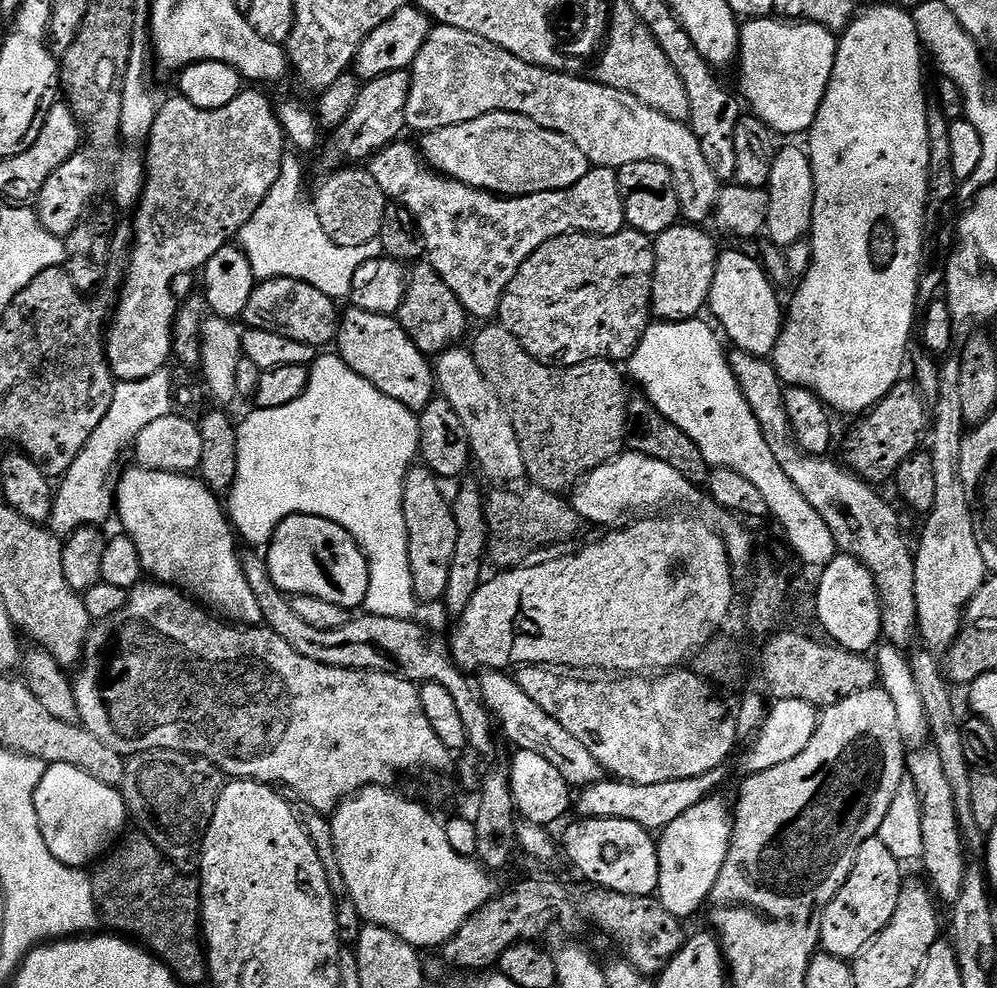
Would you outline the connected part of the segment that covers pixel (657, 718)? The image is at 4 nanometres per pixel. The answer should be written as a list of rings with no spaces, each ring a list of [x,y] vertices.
[[[524,666],[517,671],[520,673],[515,673],[514,679],[518,682],[518,686],[522,686],[522,690],[526,690],[528,697],[534,698],[534,702],[538,702],[538,706],[542,706],[542,710],[546,710],[546,714],[550,714],[550,718],[554,718],[554,722],[559,722],[569,734],[574,734],[574,738],[578,738],[578,742],[582,742],[582,746],[586,746],[586,750],[590,750],[590,754],[594,754],[594,758],[598,758],[598,762],[603,766],[609,777],[625,780],[631,784],[654,786],[654,782],[674,782],[678,778],[698,778],[715,768],[724,768],[727,765],[728,755],[732,751],[734,751],[733,753],[737,751],[738,733],[730,708],[728,712],[727,706],[716,697],[715,690],[708,685],[711,683],[705,677],[692,670],[684,671],[669,670],[653,676],[648,674],[624,674],[619,678],[608,678],[612,680],[575,680],[572,677],[575,675],[561,674],[548,666]]]

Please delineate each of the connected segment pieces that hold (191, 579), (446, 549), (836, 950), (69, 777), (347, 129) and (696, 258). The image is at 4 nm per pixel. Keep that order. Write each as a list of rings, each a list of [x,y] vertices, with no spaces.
[[[131,466],[124,472],[124,477],[120,480],[120,489],[117,487],[114,492],[114,508],[120,512],[120,524],[126,535],[132,539],[134,546],[138,546],[138,554],[140,561],[144,567],[145,573],[153,581],[161,584],[167,584],[171,587],[180,589],[181,592],[195,598],[205,609],[211,610],[217,617],[223,618],[225,621],[231,622],[236,626],[260,626],[264,624],[262,618],[262,609],[258,606],[258,598],[254,598],[254,590],[250,590],[250,582],[246,582],[246,574],[240,565],[241,553],[236,552],[236,544],[238,545],[238,537],[226,515],[226,508],[223,503],[218,501],[217,493],[209,490],[207,484],[203,480],[192,474],[182,472],[159,472],[158,470],[150,470],[149,468],[141,468],[139,466]]]
[[[413,466],[404,479],[404,517],[408,531],[410,550],[410,574],[414,578],[414,594],[417,601],[443,601],[449,585],[450,566],[454,560],[458,526],[455,525],[452,505],[440,489],[441,481],[429,468]]]
[[[879,838],[862,842],[858,846],[858,854],[854,858],[854,866],[850,870],[850,878],[834,894],[834,898],[820,912],[820,948],[839,960],[853,961],[856,955],[864,949],[873,938],[894,918],[894,910],[898,910],[898,898],[906,879],[905,873],[900,873],[902,862],[890,854],[884,843]]]
[[[69,764],[45,767],[42,782],[38,782],[34,794],[34,810],[50,854],[58,862],[81,870],[95,865],[121,839],[124,823],[130,820],[128,806],[117,789]]]
[[[407,71],[387,72],[378,78],[367,81],[358,94],[358,102],[354,102],[354,110],[332,133],[332,141],[328,144],[328,160],[332,166],[356,166],[367,162],[386,147],[397,143],[406,132],[406,98],[410,90],[411,75]]]
[[[678,222],[655,237],[656,265],[652,275],[651,306],[652,316],[657,321],[695,320],[703,313],[700,311],[705,311],[721,249],[716,248],[711,234],[704,230],[695,224]]]

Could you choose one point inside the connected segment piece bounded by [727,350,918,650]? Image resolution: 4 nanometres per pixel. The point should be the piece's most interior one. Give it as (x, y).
(864, 525)

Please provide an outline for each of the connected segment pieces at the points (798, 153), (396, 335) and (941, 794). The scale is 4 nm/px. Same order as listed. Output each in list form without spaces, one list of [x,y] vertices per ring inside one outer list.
[[[783,148],[772,160],[770,182],[767,186],[768,222],[767,239],[785,250],[792,244],[805,239],[812,231],[812,211],[814,210],[814,174],[807,151],[800,148]]]
[[[349,307],[341,315],[340,329],[334,341],[338,354],[366,382],[370,382],[379,392],[402,402],[411,412],[420,413],[437,395],[438,385],[433,365],[429,357],[414,346],[414,342],[402,330],[395,316],[370,314],[361,308]]]
[[[916,746],[906,756],[906,776],[914,782],[918,790],[918,798],[922,806],[922,854],[920,860],[924,864],[923,875],[930,885],[935,899],[941,905],[950,906],[962,894],[962,878],[965,877],[969,863],[964,860],[966,857],[966,845],[963,833],[960,831],[958,812],[954,806],[954,792],[950,790],[950,782],[942,770],[942,758],[938,758],[938,750],[935,746]]]

